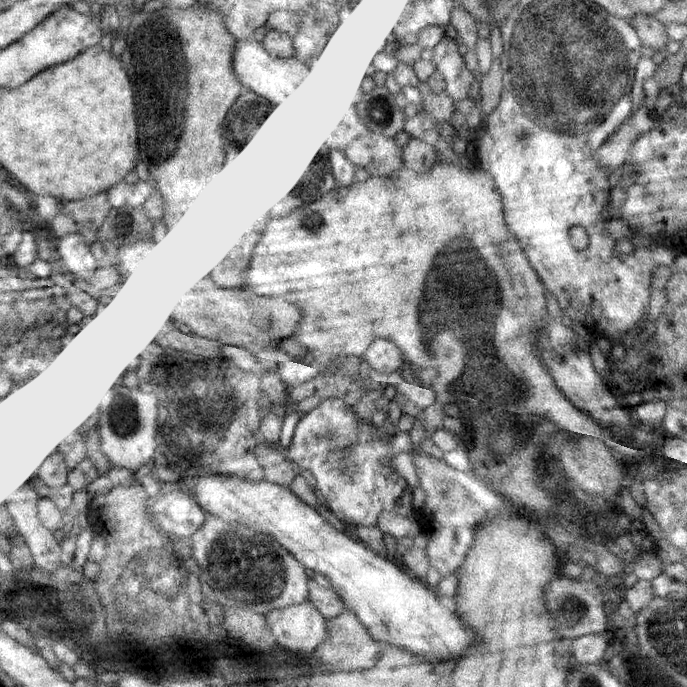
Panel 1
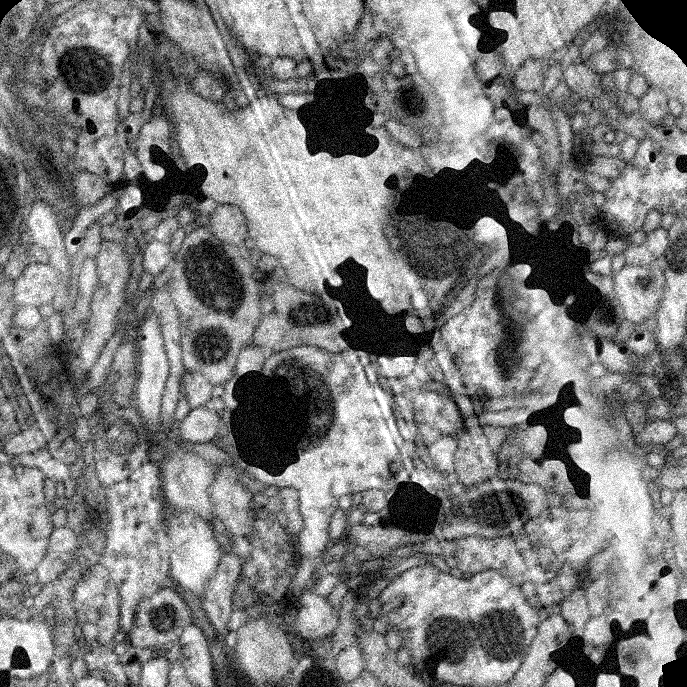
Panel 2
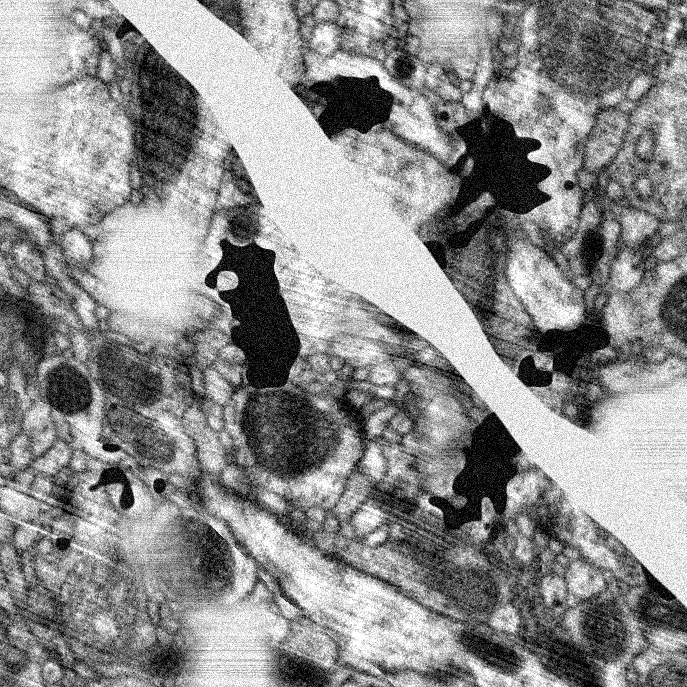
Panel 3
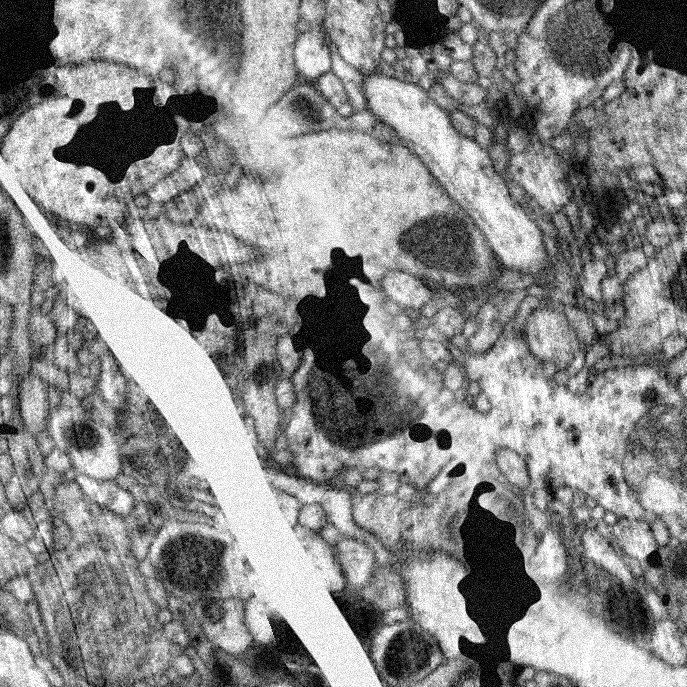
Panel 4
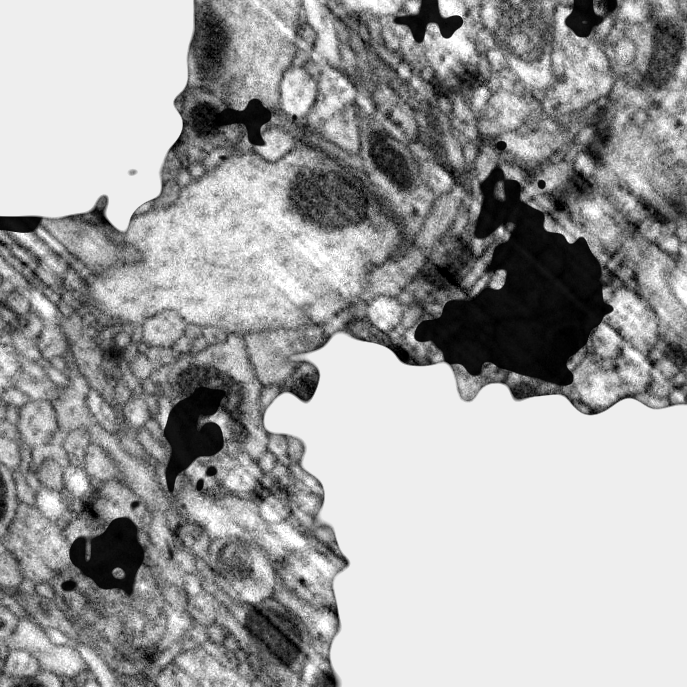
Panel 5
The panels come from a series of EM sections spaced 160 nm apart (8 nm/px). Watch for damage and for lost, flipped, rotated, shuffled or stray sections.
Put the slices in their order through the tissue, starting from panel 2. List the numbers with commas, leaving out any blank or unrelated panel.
2, 5, 4, 3, 1

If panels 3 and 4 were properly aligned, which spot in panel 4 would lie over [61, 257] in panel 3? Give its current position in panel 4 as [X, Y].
[113, 265]

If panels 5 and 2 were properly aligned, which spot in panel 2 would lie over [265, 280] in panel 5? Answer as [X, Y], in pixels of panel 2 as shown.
[336, 256]

